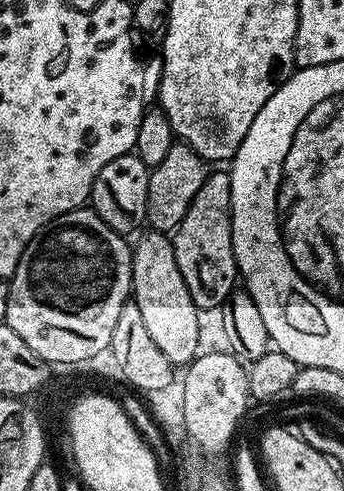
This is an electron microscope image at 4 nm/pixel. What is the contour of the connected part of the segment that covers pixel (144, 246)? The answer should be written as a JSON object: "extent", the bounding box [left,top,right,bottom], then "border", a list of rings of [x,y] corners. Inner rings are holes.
{"extent":[131,231,201,367],"border":[[[159,231],[148,234],[140,239],[139,246],[134,246],[131,254],[131,297],[141,311],[141,320],[145,322],[153,343],[161,347],[165,359],[176,367],[186,367],[195,360],[200,348],[201,313],[189,295],[189,287],[185,287],[185,279],[181,279],[172,238]]]}

